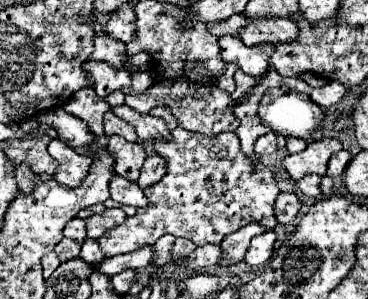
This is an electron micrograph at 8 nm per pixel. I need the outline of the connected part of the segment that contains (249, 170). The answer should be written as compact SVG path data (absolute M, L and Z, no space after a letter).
M176 127L172 129L170 141L156 139L152 145L154 151L166 159L168 173L156 185L146 187L148 205L144 209L138 209L134 217L126 219L126 223L100 237L98 243L106 257L154 245L168 233L190 239L194 245L220 245L226 235L238 231L246 223L256 221L266 231L274 229L274 201L280 189L268 167L258 159L249 159L240 151L236 133L206 137Z

